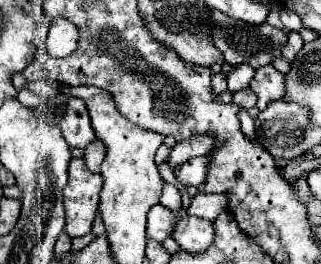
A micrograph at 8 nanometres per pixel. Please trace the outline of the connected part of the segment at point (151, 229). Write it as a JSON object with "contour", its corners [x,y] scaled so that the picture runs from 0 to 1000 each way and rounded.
{"contour":[[[502,773],[477,780],[458,811],[458,902],[508,917],[533,879],[533,848],[539,848],[539,803],[526,788],[508,788]]]}

